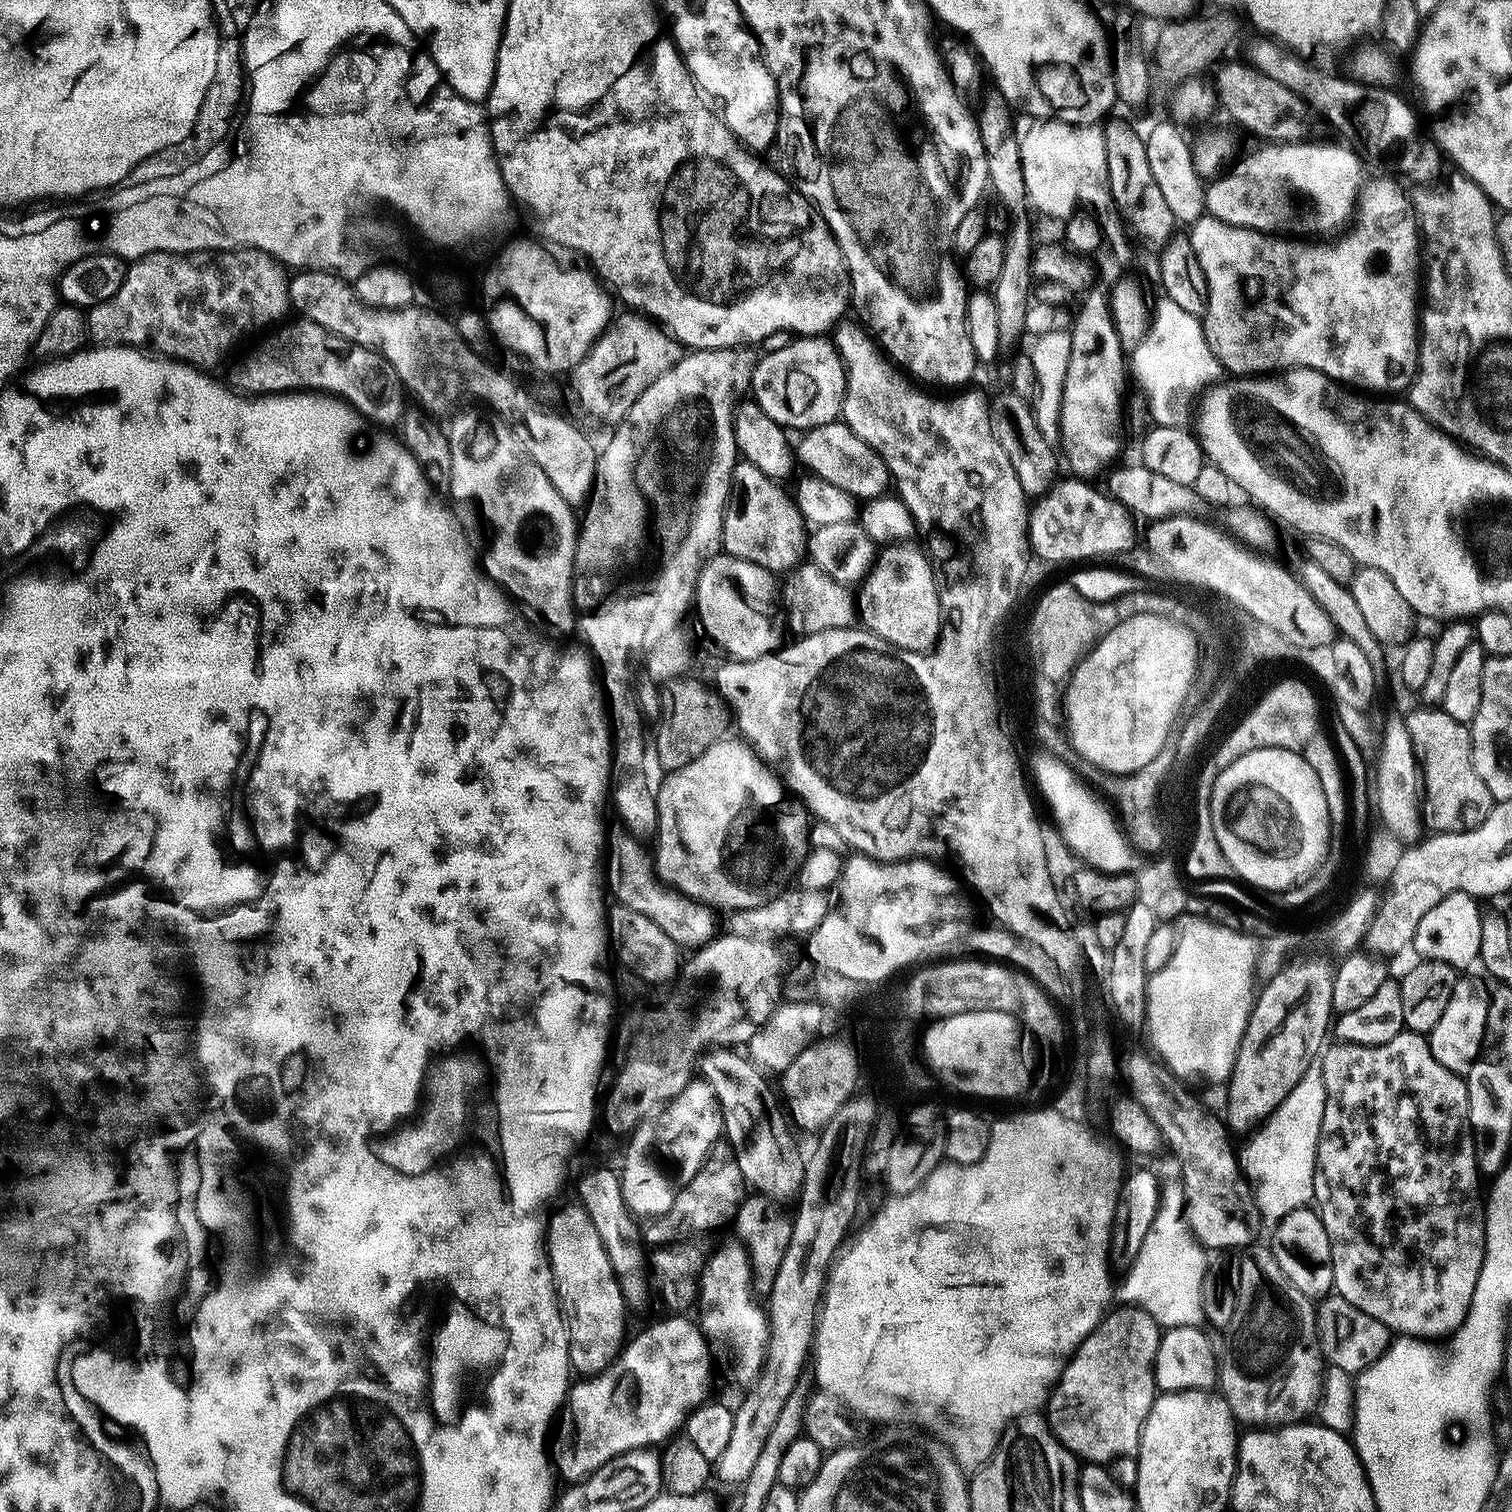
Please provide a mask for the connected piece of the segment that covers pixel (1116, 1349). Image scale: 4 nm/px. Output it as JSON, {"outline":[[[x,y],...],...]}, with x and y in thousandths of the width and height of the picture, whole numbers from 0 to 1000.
{"outline":[[[741,864],[739,868],[734,868],[709,895],[692,926],[692,938],[695,949],[698,949],[710,962],[715,963],[715,966],[726,969],[735,967],[739,963],[751,963],[753,961],[754,947],[766,923],[765,896],[768,877],[758,866],[754,864]]]}

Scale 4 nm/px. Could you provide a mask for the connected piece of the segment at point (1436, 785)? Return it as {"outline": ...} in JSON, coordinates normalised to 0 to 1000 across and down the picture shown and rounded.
{"outline":[[[954,470],[939,471],[931,479],[931,485],[934,487],[934,493],[937,501],[940,501],[940,537],[944,544],[947,545],[950,551],[972,550],[975,549],[987,538],[988,530],[983,517],[978,515],[978,509],[974,506],[974,485],[972,479],[959,475]]]}

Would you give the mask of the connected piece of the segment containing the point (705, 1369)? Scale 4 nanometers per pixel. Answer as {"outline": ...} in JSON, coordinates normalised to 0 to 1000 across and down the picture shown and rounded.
{"outline":[[[444,870],[442,873],[439,873],[437,876],[431,876],[427,881],[423,881],[421,884],[416,886],[411,892],[411,900],[413,899],[413,905],[418,909],[418,913],[421,915],[421,931],[423,934],[438,934],[438,946],[440,948],[444,948],[447,946],[452,945],[454,942],[455,937],[457,935],[460,934],[464,929],[469,925],[468,923],[468,915],[471,913],[471,897],[468,893],[470,886],[468,883],[464,880],[464,876],[459,874],[457,876],[455,873],[452,873],[450,870]]]}

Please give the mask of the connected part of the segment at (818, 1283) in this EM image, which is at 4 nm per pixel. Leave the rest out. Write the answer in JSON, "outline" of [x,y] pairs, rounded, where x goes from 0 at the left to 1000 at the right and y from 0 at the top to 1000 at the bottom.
{"outline":[[[524,841],[516,842],[511,847],[511,853],[507,858],[507,870],[508,874],[508,890],[503,911],[496,920],[495,925],[490,927],[489,932],[486,932],[485,946],[483,948],[483,956],[477,962],[472,968],[472,976],[479,981],[491,982],[496,972],[499,972],[499,967],[501,967],[501,962],[504,962],[504,956],[512,946],[512,940],[515,940],[517,930],[520,929],[526,913],[531,908],[533,898],[536,897],[541,874],[542,858],[547,851],[548,843],[545,841]]]}

